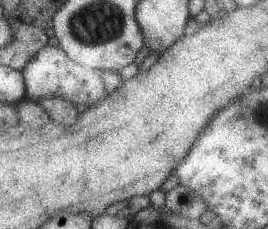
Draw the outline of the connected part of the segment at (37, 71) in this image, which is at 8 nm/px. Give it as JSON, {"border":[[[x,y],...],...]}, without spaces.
{"border":[[[50,44],[40,48],[20,72],[26,86],[26,98],[33,102],[38,102],[38,98],[44,96],[56,96],[74,106],[83,104],[86,107],[100,102],[123,84],[116,71],[90,70],[79,66],[70,60],[58,45],[50,46]]]}

